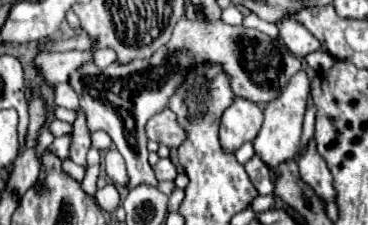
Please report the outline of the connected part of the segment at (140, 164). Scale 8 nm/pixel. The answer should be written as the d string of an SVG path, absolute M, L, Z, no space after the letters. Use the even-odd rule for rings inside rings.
M180 18L172 38L166 46L158 48L154 58L128 62L126 66L114 62L106 70L98 70L92 62L86 62L74 74L70 74L70 86L78 94L80 108L88 116L90 132L94 132L94 128L100 128L110 134L118 152L126 160L130 186L138 186L142 182L146 182L148 186L158 184L148 164L148 140L144 124L158 110L166 108L170 94L174 94L178 82L182 82L182 74L186 74L188 68L194 68L196 64L208 60L222 64L222 70L226 70L226 74L230 76L230 86L236 96L250 100L258 106L276 100L288 86L290 78L302 70L300 60L290 54L284 44L272 40L258 30L244 26L228 26L222 20L200 22Z

